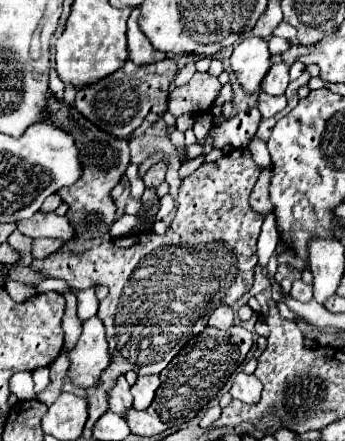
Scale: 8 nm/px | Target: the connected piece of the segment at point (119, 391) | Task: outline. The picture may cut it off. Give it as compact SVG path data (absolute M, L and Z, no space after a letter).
M119 377L115 389L111 391L111 401L109 401L109 409L117 415L123 415L133 407L133 395L129 391L129 383L125 381L125 377Z

